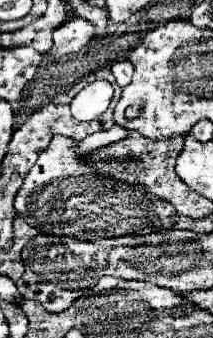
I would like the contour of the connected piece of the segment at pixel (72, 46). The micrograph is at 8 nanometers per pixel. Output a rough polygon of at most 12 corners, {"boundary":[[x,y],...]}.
{"boundary":[[76,18],[54,30],[54,46],[46,56],[80,52],[98,32]]}

